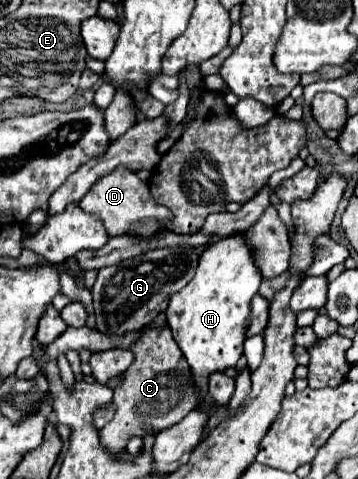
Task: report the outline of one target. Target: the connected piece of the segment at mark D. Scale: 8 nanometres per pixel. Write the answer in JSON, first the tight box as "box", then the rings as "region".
{"box":[79,166,173,236],"region":[[[117,166],[107,176],[99,178],[89,188],[89,192],[79,202],[79,206],[81,206],[81,210],[85,210],[89,214],[99,214],[103,218],[103,226],[105,226],[109,236],[121,236],[121,234],[129,232],[139,220],[149,218],[149,216],[157,218],[159,222],[165,222],[173,216],[169,208],[165,208],[153,200],[151,192],[149,192],[149,184],[139,180],[139,176],[125,166]]]}

